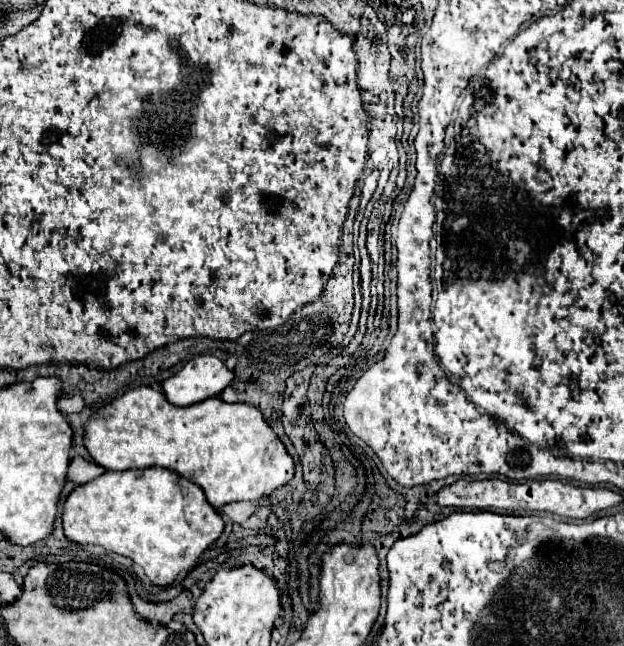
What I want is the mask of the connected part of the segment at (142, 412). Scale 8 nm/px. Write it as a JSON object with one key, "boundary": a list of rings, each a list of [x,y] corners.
{"boundary":[[[136,387],[136,389],[130,389],[126,391],[122,397],[116,397],[110,405],[104,405],[102,409],[96,411],[96,417],[92,421],[92,417],[84,423],[84,447],[88,451],[88,455],[92,457],[92,461],[96,465],[100,465],[102,469],[106,471],[126,471],[126,469],[144,469],[144,467],[152,467],[152,465],[158,465],[158,467],[164,467],[164,469],[170,469],[174,473],[178,473],[180,477],[188,479],[188,481],[194,481],[206,495],[208,503],[212,507],[222,507],[226,503],[234,503],[234,501],[254,501],[254,499],[260,499],[262,495],[268,495],[270,491],[286,485],[292,475],[294,475],[294,463],[292,463],[292,457],[288,455],[286,447],[280,443],[280,439],[274,435],[274,431],[270,429],[270,425],[264,421],[262,413],[252,407],[252,405],[246,405],[246,403],[224,403],[220,397],[210,397],[206,401],[200,401],[200,403],[194,403],[190,407],[174,407],[166,401],[166,397],[162,395],[162,391],[154,391],[150,387]]]}

